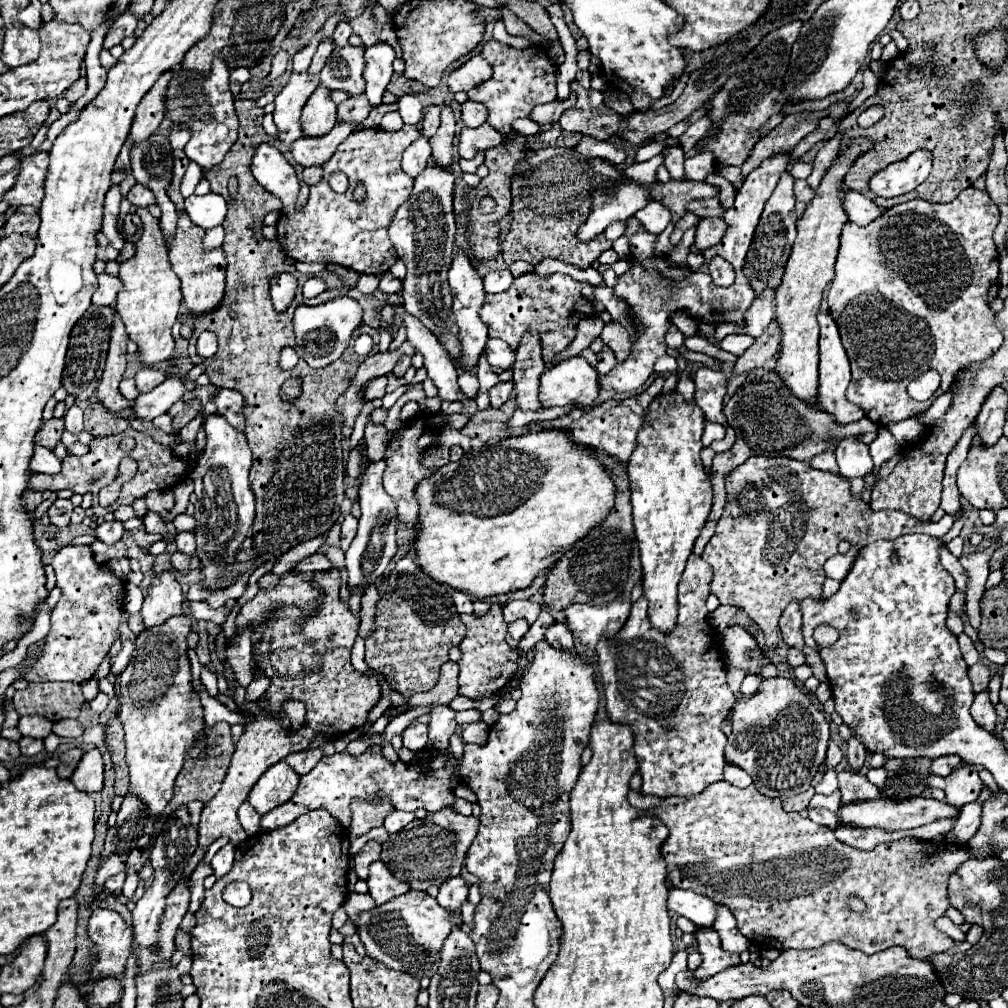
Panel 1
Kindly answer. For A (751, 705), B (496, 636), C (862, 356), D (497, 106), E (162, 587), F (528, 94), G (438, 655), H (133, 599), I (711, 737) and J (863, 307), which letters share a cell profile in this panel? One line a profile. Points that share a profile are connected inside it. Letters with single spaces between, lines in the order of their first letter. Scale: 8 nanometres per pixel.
A
B
C J
D F
E
G
H
I

